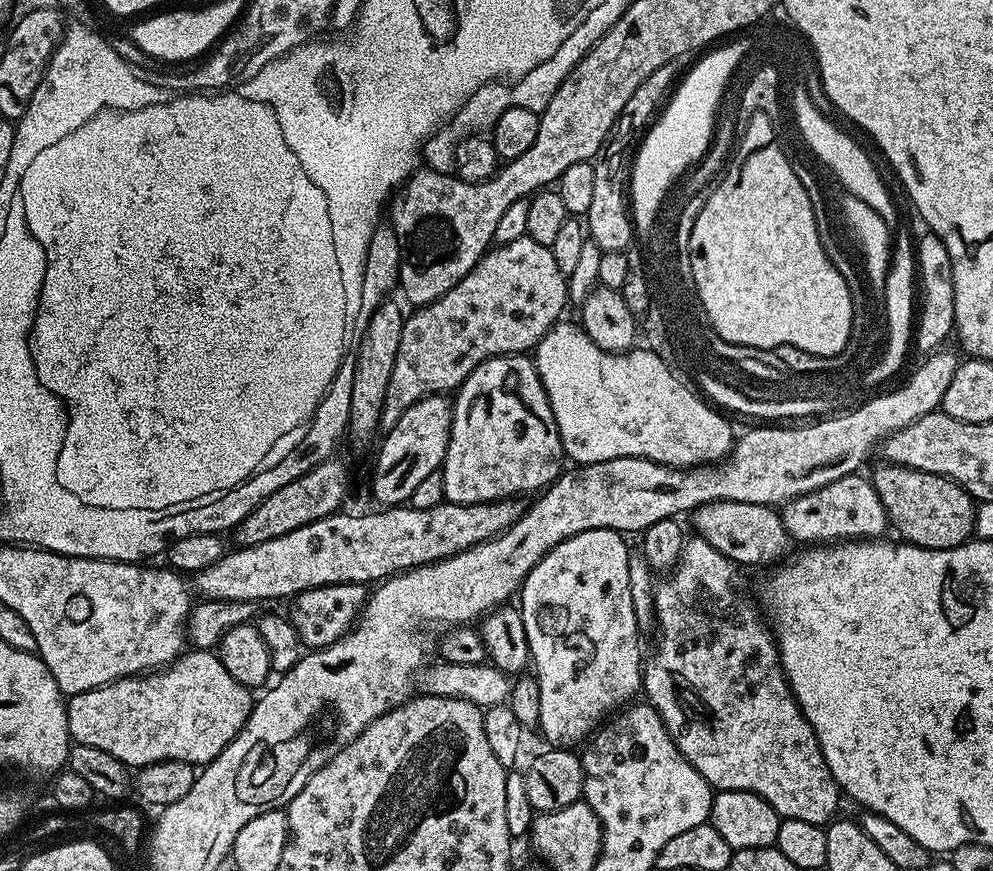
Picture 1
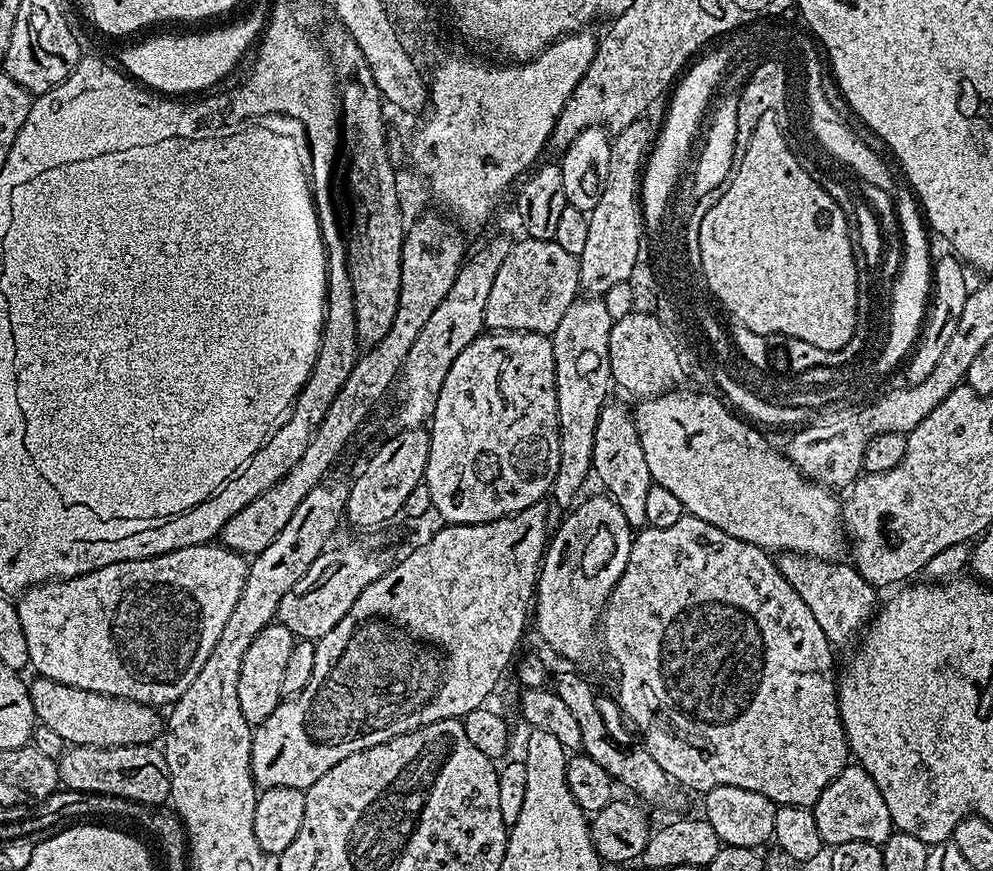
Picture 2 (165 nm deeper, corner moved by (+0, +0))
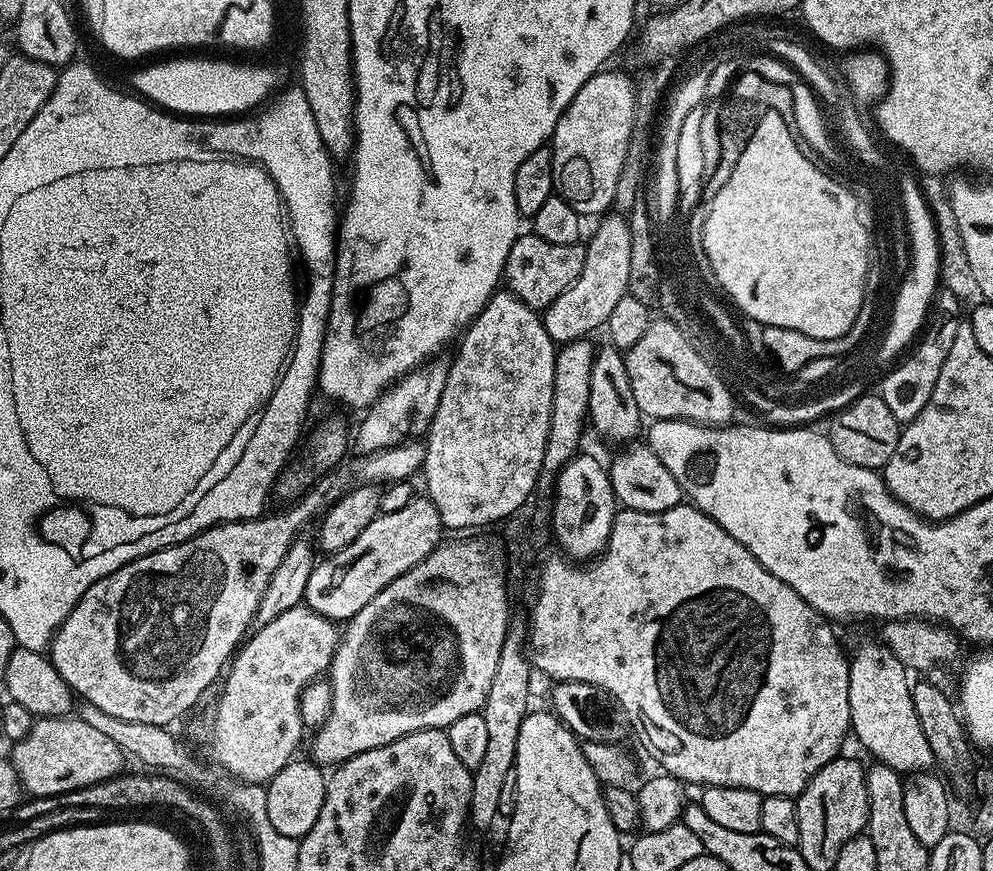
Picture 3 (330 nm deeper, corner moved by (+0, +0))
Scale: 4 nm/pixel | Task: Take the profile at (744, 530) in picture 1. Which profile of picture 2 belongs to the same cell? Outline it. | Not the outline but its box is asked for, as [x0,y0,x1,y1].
[778,552,878,646]

